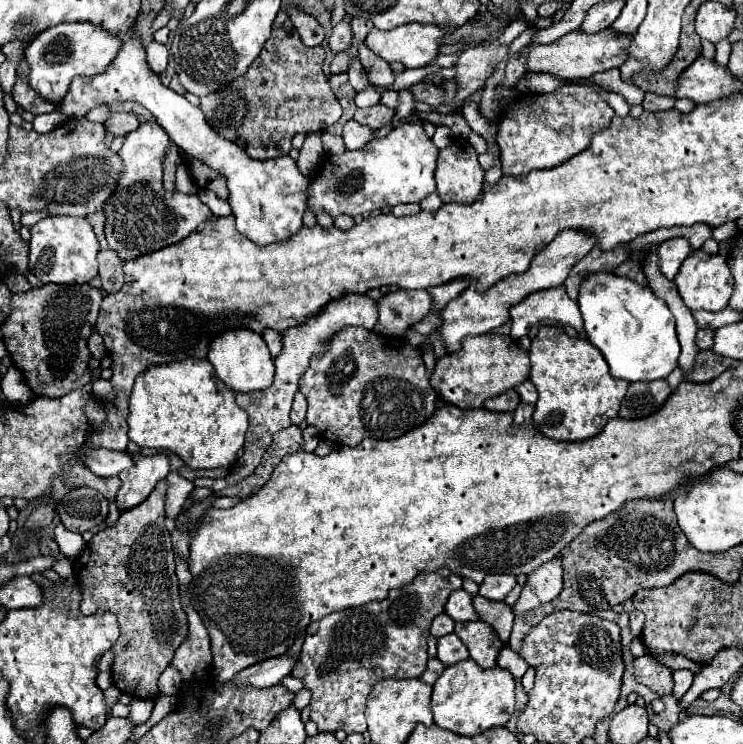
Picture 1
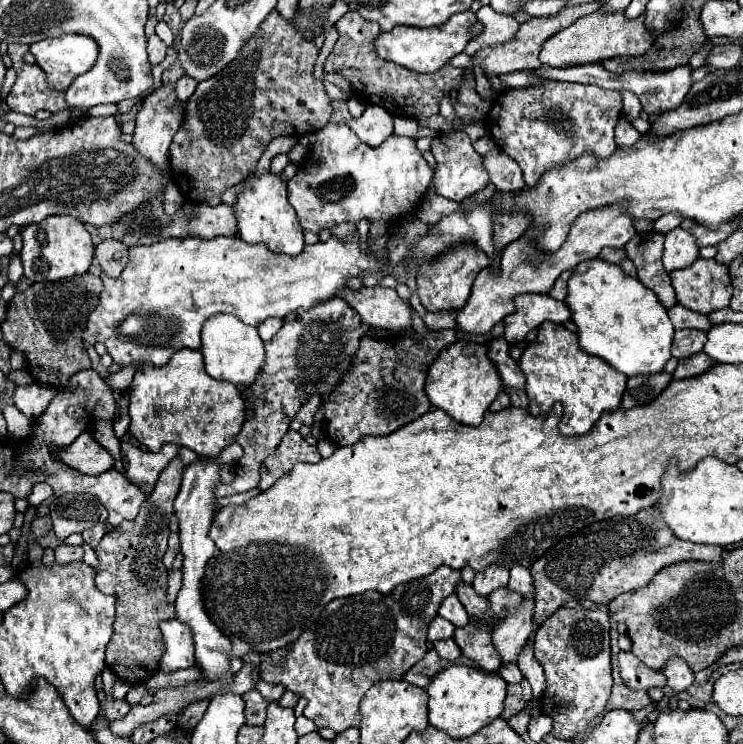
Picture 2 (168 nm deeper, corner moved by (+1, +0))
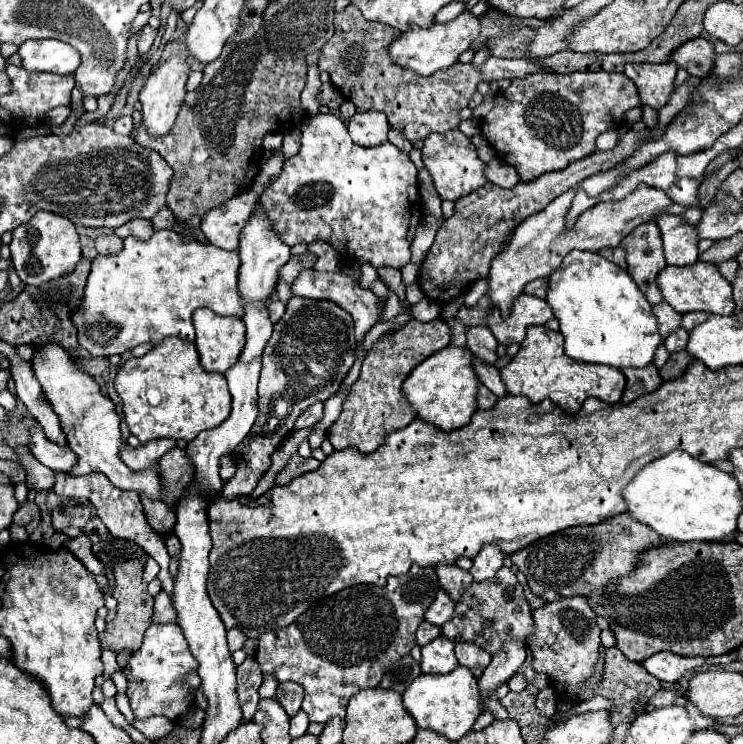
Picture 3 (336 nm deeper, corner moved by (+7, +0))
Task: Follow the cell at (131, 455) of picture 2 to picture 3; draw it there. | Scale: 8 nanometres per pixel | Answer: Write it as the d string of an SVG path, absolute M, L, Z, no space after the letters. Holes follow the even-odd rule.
M158 438L158 440L150 440L148 444L142 444L138 448L132 446L124 446L124 450L120 452L120 458L132 468L132 470L144 470L152 464L158 462L158 458L162 454L166 454L168 450L172 450L176 446L174 438Z

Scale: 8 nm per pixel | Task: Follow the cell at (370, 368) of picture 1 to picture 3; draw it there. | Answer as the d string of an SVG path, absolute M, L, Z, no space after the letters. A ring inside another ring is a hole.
M412 318L402 328L382 334L368 350L360 378L352 386L340 418L328 428L328 440L332 442L334 450L356 448L362 454L370 454L384 444L388 434L408 426L416 418L416 412L402 398L402 384L420 362L424 362L430 354L446 348L448 344L450 330L442 318L432 322L420 322Z

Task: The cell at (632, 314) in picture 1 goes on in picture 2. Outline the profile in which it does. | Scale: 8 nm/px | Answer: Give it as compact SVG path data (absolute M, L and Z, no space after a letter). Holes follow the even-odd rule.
M600 258L580 262L568 280L566 304L572 310L572 320L578 326L578 338L580 338L582 350L586 350L594 356L600 356L618 372L622 372L626 376L658 374L664 370L666 362L672 358L670 346L672 346L674 326L670 322L666 308L658 302L656 294L650 288L646 288L636 278L630 278L628 274L624 274L622 268L608 264Z

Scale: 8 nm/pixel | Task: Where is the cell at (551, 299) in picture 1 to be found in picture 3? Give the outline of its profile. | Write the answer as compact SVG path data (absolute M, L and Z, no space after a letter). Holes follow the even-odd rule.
M520 294L510 308L510 314L506 318L502 318L498 308L492 308L488 314L488 328L492 330L492 334L496 336L496 340L504 346L512 344L512 342L522 342L526 336L526 326L532 324L546 324L550 318L554 318L552 308L548 306L548 302L536 298L536 296L528 296L528 294Z

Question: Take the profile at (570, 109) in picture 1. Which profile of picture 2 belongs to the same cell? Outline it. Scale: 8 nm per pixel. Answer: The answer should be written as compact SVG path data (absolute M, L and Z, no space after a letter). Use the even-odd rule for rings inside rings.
M546 80L542 86L506 90L488 112L488 130L510 158L522 168L528 186L554 164L566 164L582 154L606 158L616 150L614 126L622 114L622 96L616 90L604 90L588 84Z

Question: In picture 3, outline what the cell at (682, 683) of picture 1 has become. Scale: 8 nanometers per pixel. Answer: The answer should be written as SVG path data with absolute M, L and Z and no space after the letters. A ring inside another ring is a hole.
M658 652L642 662L642 666L662 682L678 682L688 670L702 668L704 664L706 664L705 657L684 658L672 652Z

